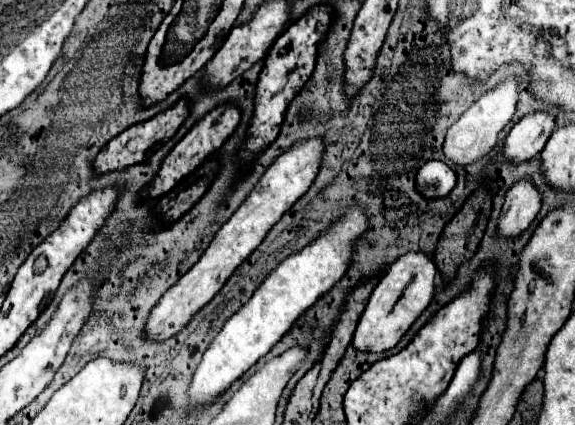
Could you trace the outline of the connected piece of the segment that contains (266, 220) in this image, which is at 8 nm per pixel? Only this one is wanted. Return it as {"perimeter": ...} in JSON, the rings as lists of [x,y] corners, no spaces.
{"perimeter":[[[309,139],[305,143],[297,143],[297,147],[289,149],[285,155],[279,155],[275,159],[275,163],[265,171],[265,175],[253,189],[253,193],[235,211],[235,215],[219,229],[203,257],[153,307],[143,329],[145,339],[161,343],[175,337],[183,327],[187,327],[193,315],[221,291],[231,273],[259,247],[269,229],[281,219],[281,215],[289,211],[291,205],[309,189],[321,165],[321,151],[321,139]]]}

